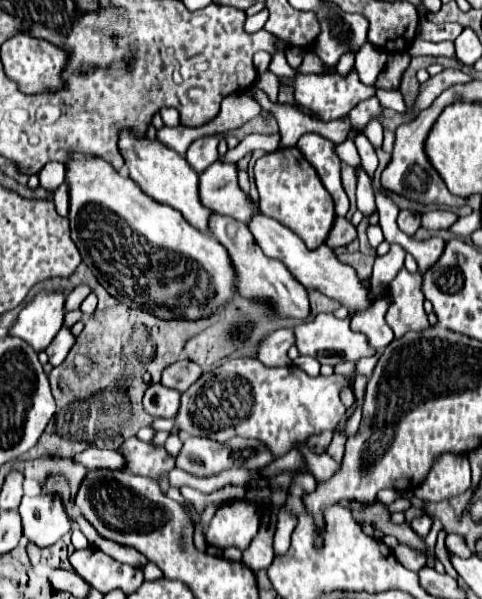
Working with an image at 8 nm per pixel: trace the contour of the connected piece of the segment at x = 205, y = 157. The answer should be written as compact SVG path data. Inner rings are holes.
M206 135L192 141L186 153L186 159L194 167L194 171L202 173L208 165L212 165L218 159L218 141L220 141L220 135Z

